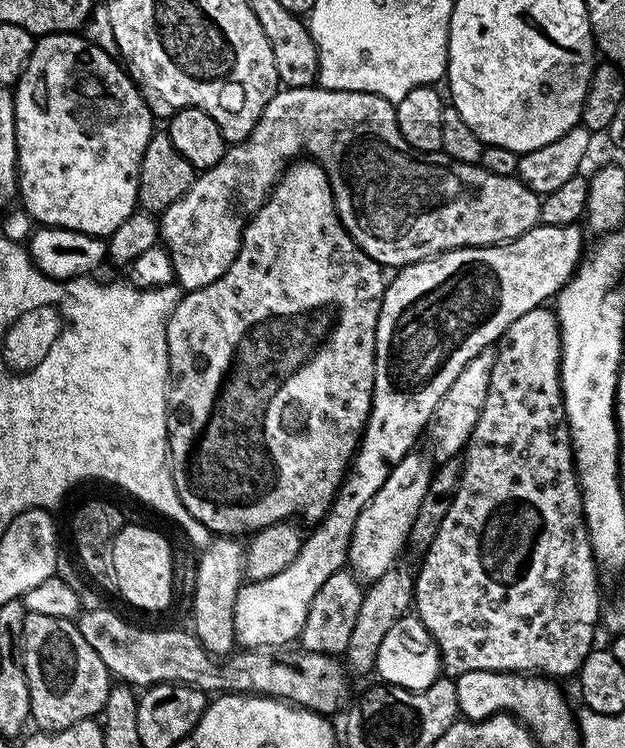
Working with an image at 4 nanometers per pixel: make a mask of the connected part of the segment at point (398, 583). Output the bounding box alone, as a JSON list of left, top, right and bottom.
[342,566,416,676]

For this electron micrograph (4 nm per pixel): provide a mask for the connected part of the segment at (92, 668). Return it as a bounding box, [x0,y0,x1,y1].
[22,612,110,732]

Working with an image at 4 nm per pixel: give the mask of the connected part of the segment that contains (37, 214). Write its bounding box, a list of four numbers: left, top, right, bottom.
[14,32,154,238]

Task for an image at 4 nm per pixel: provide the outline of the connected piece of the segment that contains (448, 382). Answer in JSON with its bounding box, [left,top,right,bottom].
[233,224,586,650]

